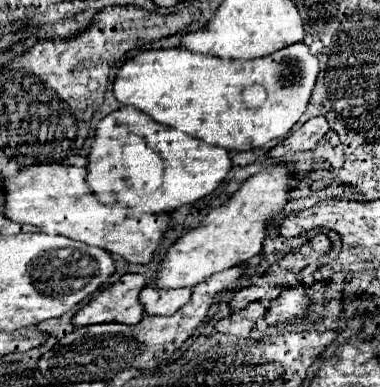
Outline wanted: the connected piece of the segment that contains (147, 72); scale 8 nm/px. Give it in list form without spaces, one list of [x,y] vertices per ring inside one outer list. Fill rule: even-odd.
[[[296,43],[288,49],[280,49],[280,53],[272,53],[272,57],[260,57],[256,61],[230,61],[204,57],[188,53],[182,47],[176,47],[160,51],[142,51],[134,59],[126,61],[118,69],[118,75],[112,83],[112,91],[122,105],[134,105],[136,109],[154,117],[158,123],[184,131],[190,137],[196,137],[208,145],[224,147],[228,151],[248,151],[252,147],[262,147],[272,139],[282,139],[290,133],[294,123],[306,111],[316,77],[318,61],[304,43]],[[252,85],[260,85],[266,93],[264,101],[258,107],[250,107],[242,99],[244,89]]]

